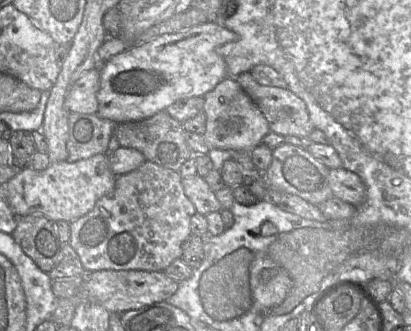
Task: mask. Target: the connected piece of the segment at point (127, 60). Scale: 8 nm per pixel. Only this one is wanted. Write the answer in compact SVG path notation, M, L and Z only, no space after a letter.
M207 22L180 32L165 34L146 43L134 45L101 65L100 88L97 93L97 115L116 124L134 122L149 118L181 99L205 96L227 75L227 65L216 48L225 43L235 42L238 34L227 29L220 22Z

